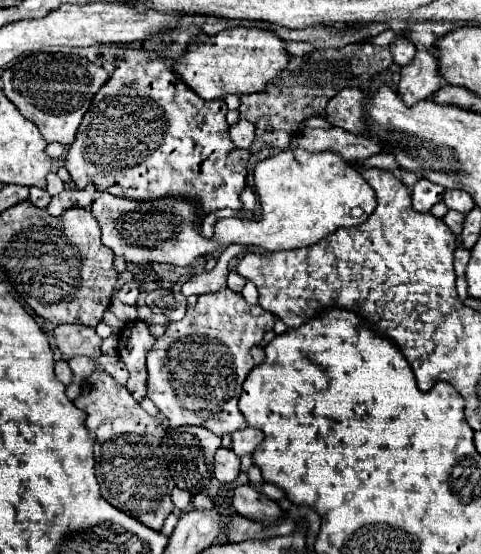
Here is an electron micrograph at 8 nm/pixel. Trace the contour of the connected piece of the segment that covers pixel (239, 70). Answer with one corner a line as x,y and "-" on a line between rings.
233,27
233,29
225,29
213,37
199,37
195,39
189,47
187,47
187,55
177,59
175,63
175,71
179,73
179,77
203,99
223,99
229,93
255,93
255,91
263,91
263,87
267,87
267,83
271,83
271,79
275,79
275,75
279,75
279,71
283,71
283,67
291,61
291,55
285,51
285,41
281,37
277,37
275,31
269,29
259,29
259,27

